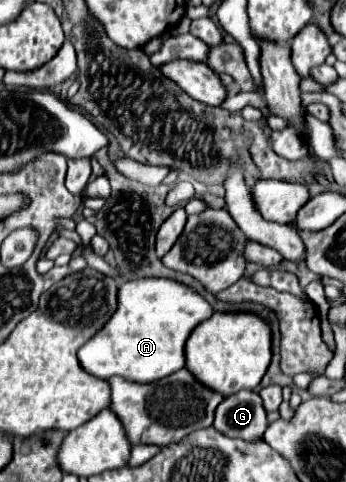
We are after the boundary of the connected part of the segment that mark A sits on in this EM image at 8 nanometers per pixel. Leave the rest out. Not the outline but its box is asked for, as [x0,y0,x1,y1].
[80,278,212,384]

